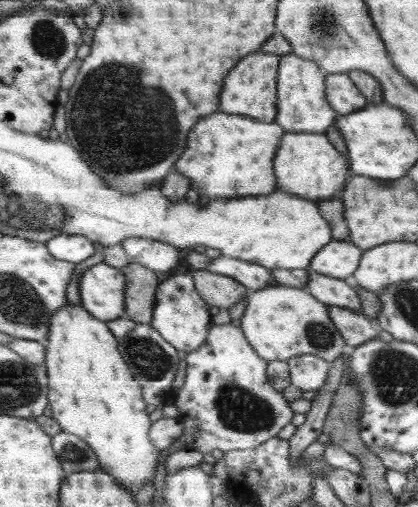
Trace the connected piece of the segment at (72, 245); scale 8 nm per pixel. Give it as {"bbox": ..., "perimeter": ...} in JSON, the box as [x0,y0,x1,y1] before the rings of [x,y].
{"bbox":[47,234,96,264],"perimeter":[[[60,234],[47,244],[57,258],[77,264],[96,255],[95,241],[82,234]]]}

